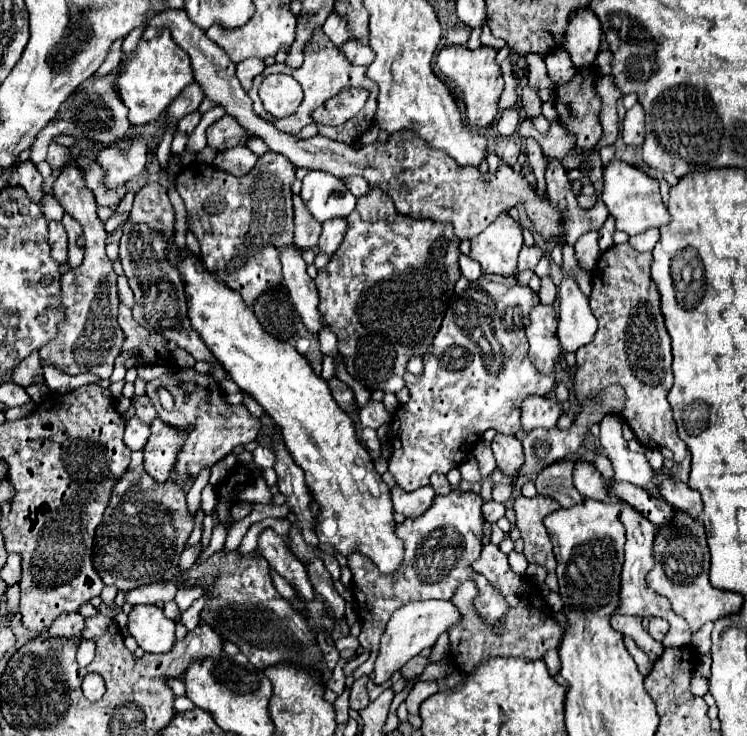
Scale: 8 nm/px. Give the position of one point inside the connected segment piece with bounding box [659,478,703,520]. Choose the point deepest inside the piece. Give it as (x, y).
(679, 495)

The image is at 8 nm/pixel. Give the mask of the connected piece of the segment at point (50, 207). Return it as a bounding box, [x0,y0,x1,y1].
[41,194,63,220]

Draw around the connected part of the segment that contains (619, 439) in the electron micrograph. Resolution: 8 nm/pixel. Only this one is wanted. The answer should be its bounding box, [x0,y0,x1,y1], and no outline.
[599,416,655,490]

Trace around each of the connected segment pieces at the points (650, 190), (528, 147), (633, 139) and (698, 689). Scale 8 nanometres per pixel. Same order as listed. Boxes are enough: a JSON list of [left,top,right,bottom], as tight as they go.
[[601,158,671,236],[525,138,547,196],[621,102,645,144],[691,672,709,696]]

